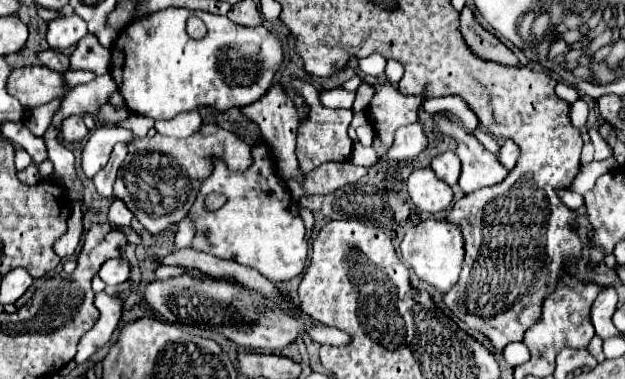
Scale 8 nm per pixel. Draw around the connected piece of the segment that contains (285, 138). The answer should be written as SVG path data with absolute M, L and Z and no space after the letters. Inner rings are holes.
M275 83L259 101L255 101L251 105L245 105L241 109L241 113L259 127L263 139L267 141L267 145L271 147L271 151L275 155L279 173L285 179L291 179L291 177L303 179L303 173L299 171L299 163L297 163L297 157L295 157L295 133L297 133L297 127L299 127L299 113L295 109L291 97L283 89L283 85L281 83Z

